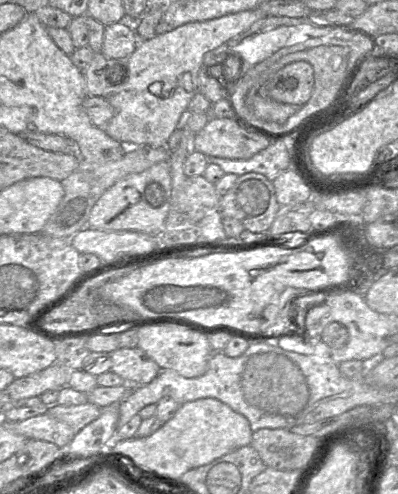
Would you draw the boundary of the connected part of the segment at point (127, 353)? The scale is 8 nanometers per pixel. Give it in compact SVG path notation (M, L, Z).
M119 348L110 353L111 372L129 385L146 385L161 371L159 365L139 348Z

